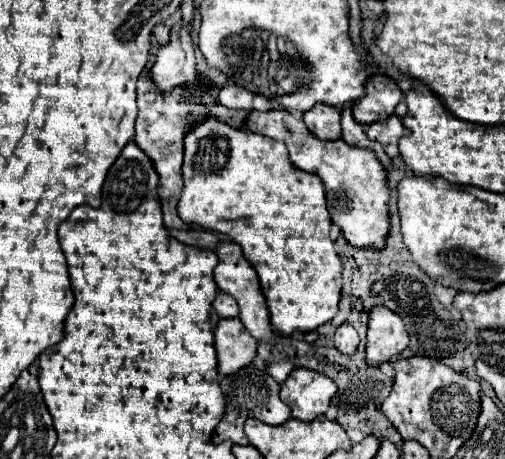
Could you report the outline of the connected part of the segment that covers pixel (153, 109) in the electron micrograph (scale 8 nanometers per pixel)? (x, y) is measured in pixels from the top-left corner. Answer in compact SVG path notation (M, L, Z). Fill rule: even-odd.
M183 84L173 90L157 90L149 88L145 90L143 96L139 96L139 116L135 122L135 138L133 142L143 148L143 152L151 158L155 164L155 172L159 174L159 188L157 196L161 202L163 210L163 222L167 228L177 228L177 230L187 230L189 226L177 216L177 202L181 196L183 188L183 178L181 178L181 164L183 164L183 138L191 128L195 128L195 120L205 120L211 118L213 114L205 108L199 106L199 100L193 96L189 84Z

